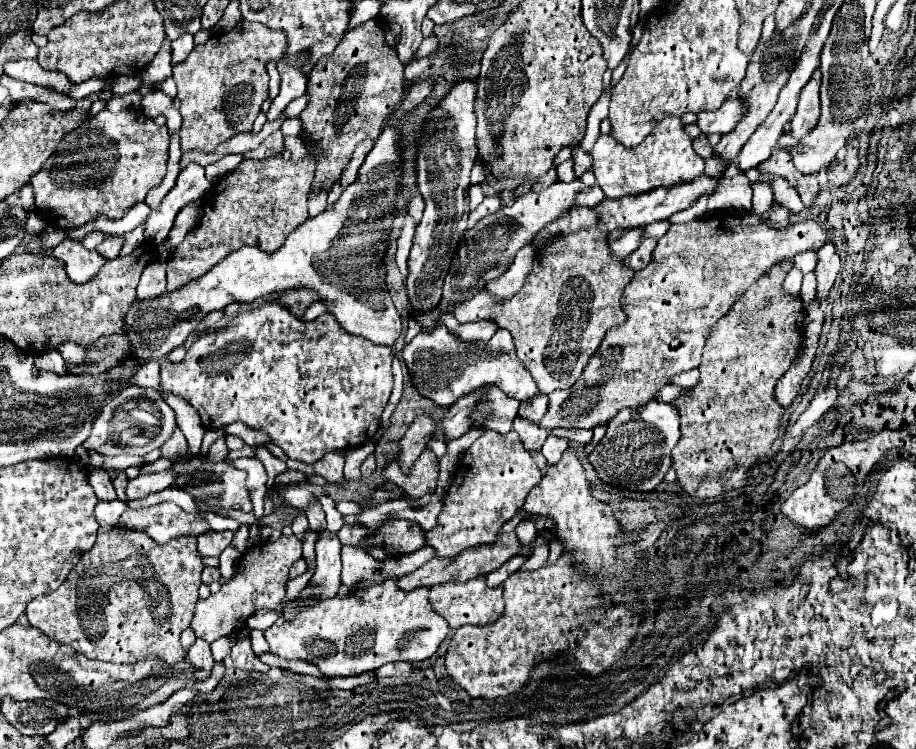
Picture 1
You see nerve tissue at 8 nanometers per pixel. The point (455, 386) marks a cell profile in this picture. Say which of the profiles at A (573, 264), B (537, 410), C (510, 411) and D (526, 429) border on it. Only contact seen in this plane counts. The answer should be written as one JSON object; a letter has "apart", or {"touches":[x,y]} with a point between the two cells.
{"A":{"touches":[520,359]},"B":{"touches":[530,398]},"C":{"touches":[504,392]},"D":"apart"}

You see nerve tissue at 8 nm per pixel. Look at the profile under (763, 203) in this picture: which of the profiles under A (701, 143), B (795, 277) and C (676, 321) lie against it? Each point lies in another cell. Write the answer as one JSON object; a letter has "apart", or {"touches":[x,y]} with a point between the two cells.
{"A":"apart","B":"apart","C":{"touches":[757,215]}}

